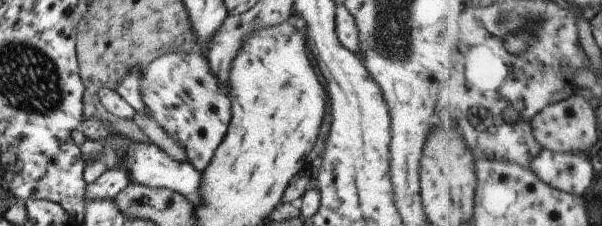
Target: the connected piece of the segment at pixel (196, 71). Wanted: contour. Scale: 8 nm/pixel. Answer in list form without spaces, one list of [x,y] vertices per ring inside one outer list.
[[[195,49],[191,53],[168,53],[156,59],[142,73],[140,93],[146,105],[146,115],[154,119],[165,133],[180,141],[185,148],[188,162],[200,172],[204,172],[216,149],[224,140],[231,121],[231,98],[229,97],[229,83],[221,85],[208,66],[206,55]]]

